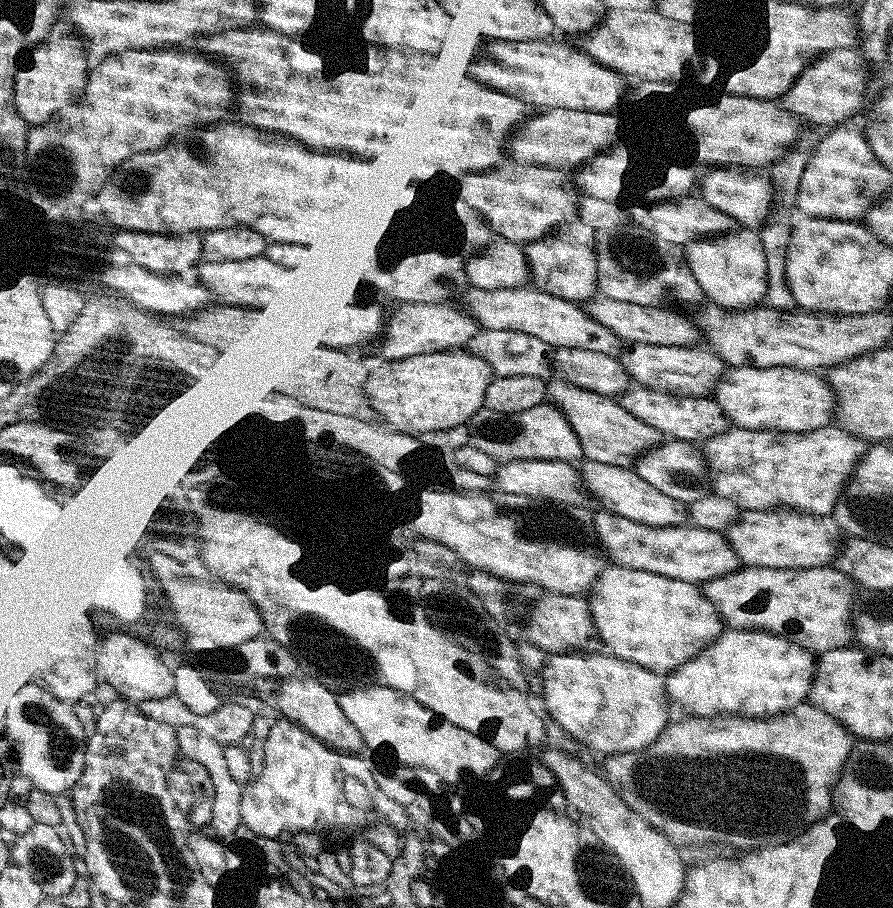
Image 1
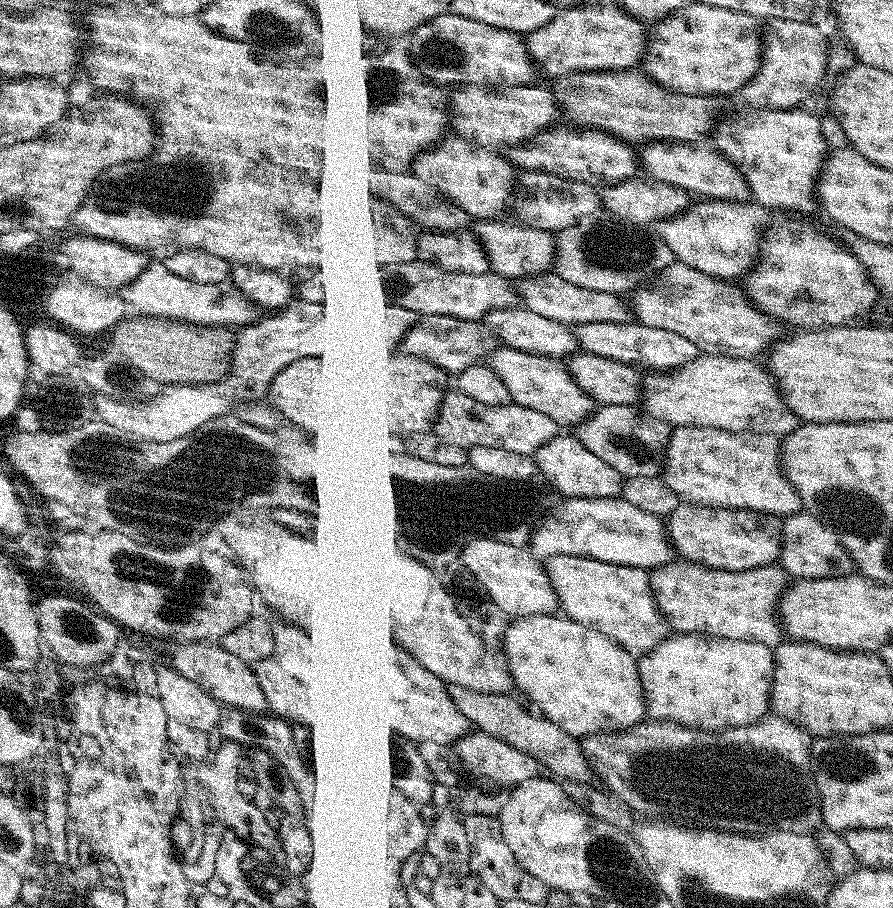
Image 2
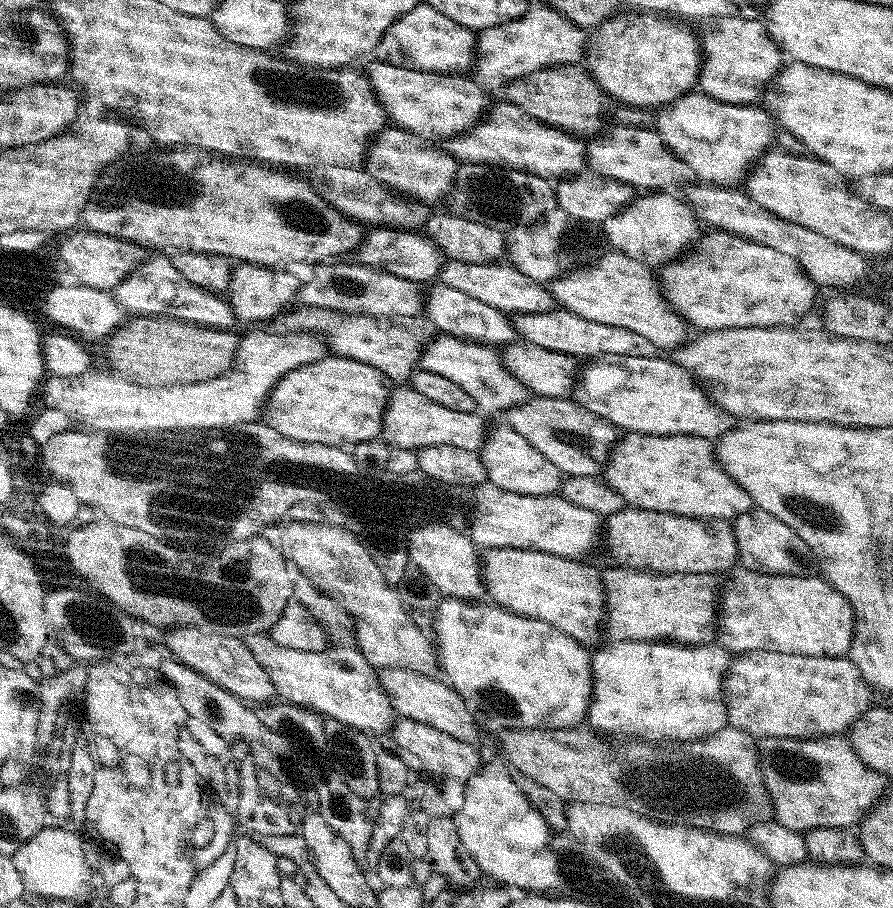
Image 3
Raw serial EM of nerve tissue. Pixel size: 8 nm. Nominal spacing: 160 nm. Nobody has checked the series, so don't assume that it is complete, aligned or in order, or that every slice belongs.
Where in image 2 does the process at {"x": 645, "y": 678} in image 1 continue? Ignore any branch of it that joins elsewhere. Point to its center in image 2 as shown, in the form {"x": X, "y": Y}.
{"x": 590, "y": 684}

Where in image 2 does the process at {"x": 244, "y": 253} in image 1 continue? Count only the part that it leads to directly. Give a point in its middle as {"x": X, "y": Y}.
{"x": 198, "y": 265}

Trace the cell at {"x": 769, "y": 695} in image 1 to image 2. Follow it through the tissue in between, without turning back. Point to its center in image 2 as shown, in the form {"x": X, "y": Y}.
{"x": 706, "y": 682}

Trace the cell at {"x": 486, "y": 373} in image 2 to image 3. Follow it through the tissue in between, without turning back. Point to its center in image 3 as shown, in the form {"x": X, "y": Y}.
{"x": 437, "y": 386}

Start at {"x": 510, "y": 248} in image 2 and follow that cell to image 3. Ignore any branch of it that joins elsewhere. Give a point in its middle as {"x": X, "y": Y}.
{"x": 465, "y": 241}

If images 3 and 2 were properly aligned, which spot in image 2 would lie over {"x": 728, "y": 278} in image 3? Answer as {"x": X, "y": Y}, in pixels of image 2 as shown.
{"x": 765, "y": 278}

